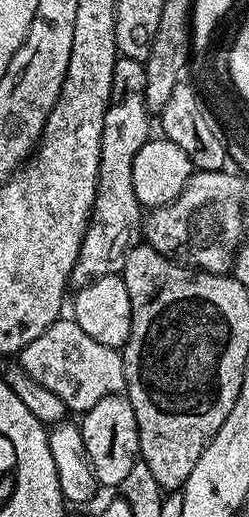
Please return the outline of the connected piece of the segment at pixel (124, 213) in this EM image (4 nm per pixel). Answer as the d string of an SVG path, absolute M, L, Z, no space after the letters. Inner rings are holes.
M117 56L114 63L114 83L106 119L102 119L102 151L98 163L98 181L92 216L88 218L86 235L72 268L73 290L86 287L103 277L124 272L124 260L131 249L142 241L142 207L134 195L134 155L150 140L148 133L150 110L146 103L146 71L144 62Z

